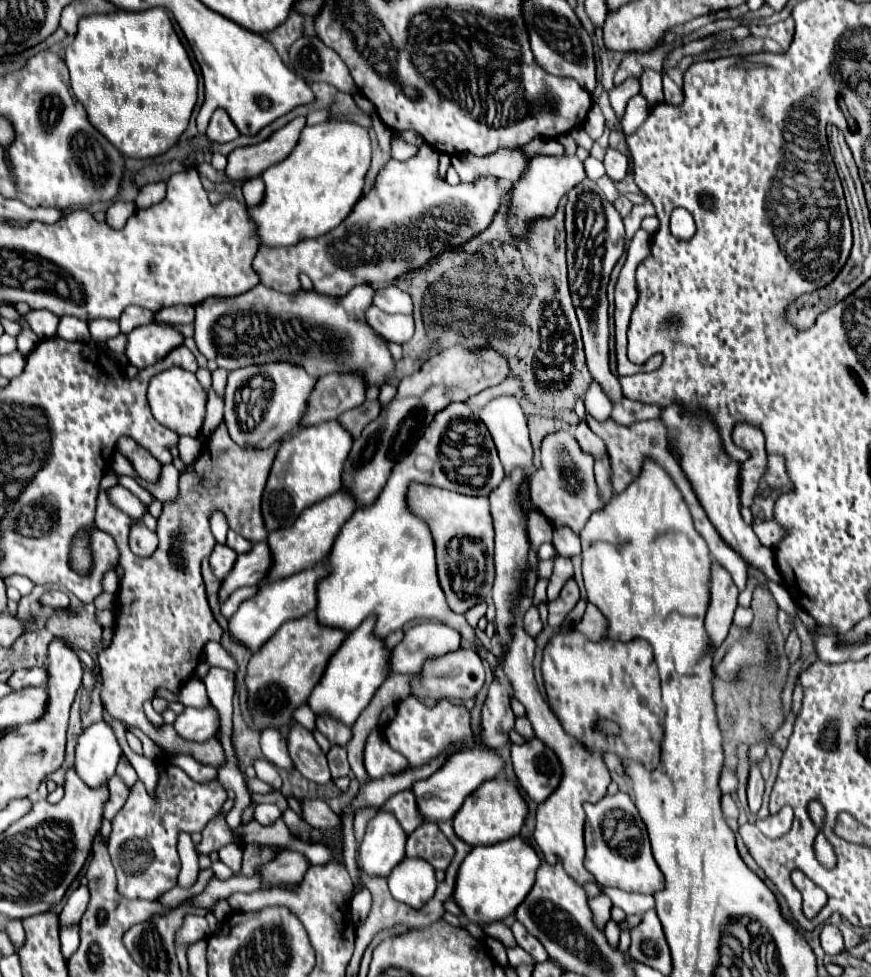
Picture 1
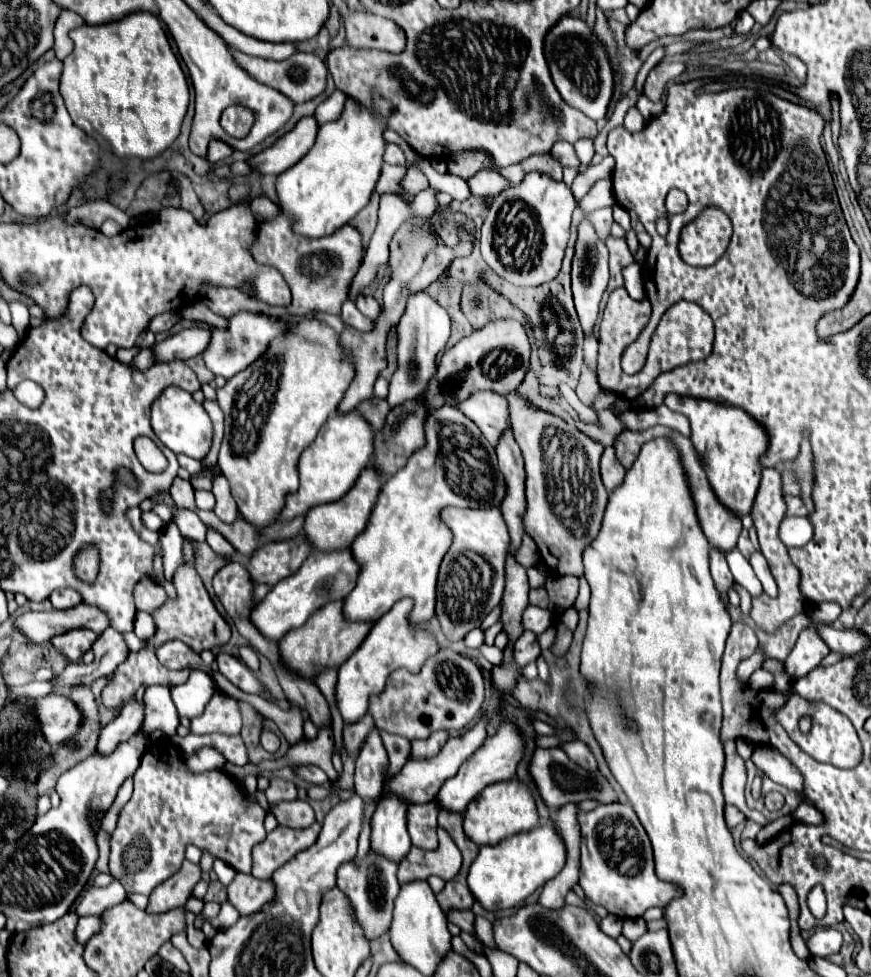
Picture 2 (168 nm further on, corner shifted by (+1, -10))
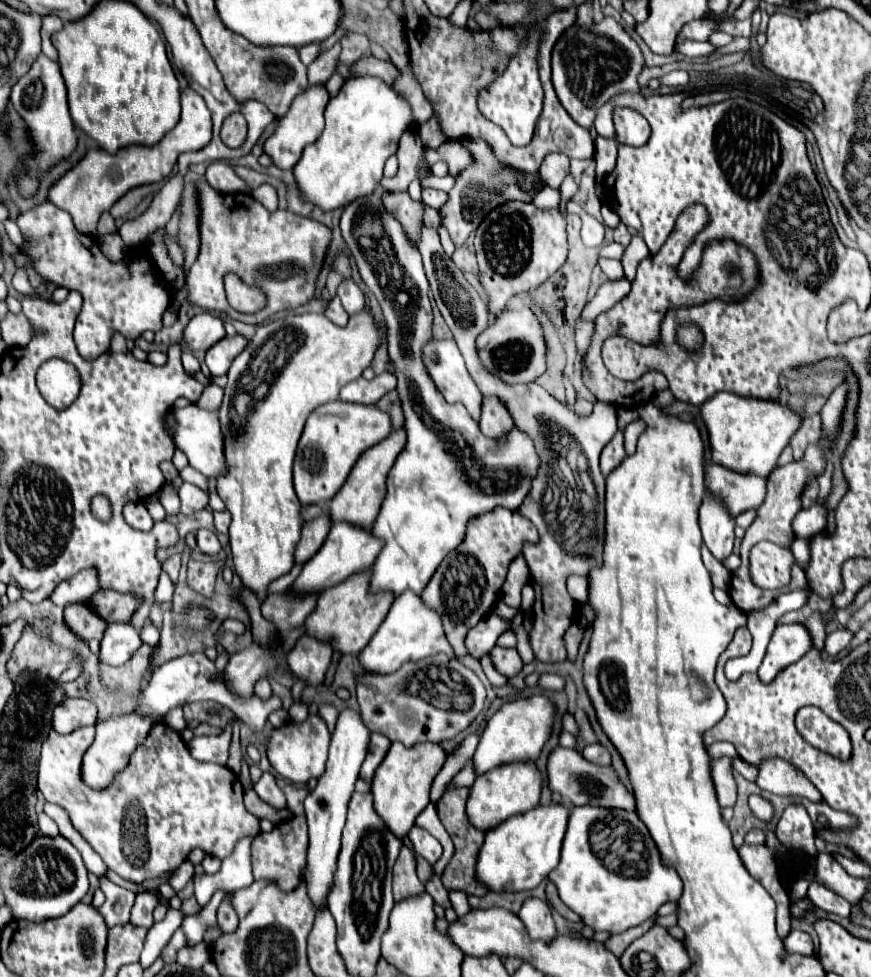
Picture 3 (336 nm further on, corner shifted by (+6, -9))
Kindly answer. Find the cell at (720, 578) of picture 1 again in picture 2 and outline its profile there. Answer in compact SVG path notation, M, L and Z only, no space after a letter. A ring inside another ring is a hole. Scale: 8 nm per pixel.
M711 549L709 557L711 557L711 575L715 579L715 585L717 585L719 593L721 593L721 597L723 597L723 601L727 603L727 591L729 591L729 587L733 583L733 575L731 575L729 565L725 561L725 553Z

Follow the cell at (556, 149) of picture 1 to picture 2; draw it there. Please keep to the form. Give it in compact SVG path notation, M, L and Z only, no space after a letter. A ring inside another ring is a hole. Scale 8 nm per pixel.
M479 171L477 175L469 177L467 183L473 195L497 195L507 185L507 181L493 171Z

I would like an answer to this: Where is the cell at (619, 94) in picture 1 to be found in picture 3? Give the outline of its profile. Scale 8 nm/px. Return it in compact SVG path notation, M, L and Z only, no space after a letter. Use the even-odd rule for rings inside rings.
M708 20L688 22L688 24L684 24L684 28L680 30L680 34L678 34L678 38L676 38L676 46L682 44L682 42L686 42L686 40L708 40L708 36L710 36L714 30L720 30L718 24L708 22Z

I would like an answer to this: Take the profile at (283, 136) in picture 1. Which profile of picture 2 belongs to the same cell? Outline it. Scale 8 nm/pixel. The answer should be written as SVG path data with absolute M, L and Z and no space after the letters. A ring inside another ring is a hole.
M303 117L289 133L279 137L275 145L269 149L261 151L259 155L251 157L249 163L255 167L259 173L275 173L281 175L289 167L293 167L315 143L315 135L319 131L319 125L315 117Z

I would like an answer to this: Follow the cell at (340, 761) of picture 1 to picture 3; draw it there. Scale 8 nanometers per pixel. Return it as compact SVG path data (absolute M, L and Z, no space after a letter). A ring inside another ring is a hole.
M302 636L298 638L298 644L294 644L294 650L290 650L288 664L296 678L310 686L320 686L332 666L332 646L330 642Z

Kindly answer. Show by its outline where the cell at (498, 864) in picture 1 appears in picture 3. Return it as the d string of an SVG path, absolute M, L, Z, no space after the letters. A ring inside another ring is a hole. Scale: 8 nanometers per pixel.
M562 804L536 806L520 816L510 816L490 830L476 860L476 880L490 892L534 890L558 866L568 814L568 806Z

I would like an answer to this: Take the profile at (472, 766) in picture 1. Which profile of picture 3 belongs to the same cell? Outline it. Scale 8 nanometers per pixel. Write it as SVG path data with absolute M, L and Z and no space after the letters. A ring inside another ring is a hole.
M546 696L518 698L514 702L502 704L502 708L488 720L488 724L480 736L480 744L472 758L476 774L482 776L492 768L498 768L498 766L510 764L510 762L528 762L528 760L534 762L538 758L544 742L550 736L552 722L554 722L554 706Z

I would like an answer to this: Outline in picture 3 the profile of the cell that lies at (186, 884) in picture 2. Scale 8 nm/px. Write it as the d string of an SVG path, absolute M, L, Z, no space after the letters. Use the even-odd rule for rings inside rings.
M148 890L148 892L136 894L130 922L136 926L142 926L142 928L152 928L152 924L154 924L152 912L158 904L160 904L160 892L158 890Z

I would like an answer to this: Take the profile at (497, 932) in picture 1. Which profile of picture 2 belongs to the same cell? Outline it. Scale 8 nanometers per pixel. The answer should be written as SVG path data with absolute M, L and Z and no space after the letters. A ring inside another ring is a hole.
M449 909L447 919L451 923L455 923L461 931L473 933L473 911L453 911L453 909Z

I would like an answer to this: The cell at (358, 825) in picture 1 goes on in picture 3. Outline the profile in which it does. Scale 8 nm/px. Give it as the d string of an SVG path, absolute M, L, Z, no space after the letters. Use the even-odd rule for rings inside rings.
M454 788L454 790L446 790L442 794L442 798L436 802L436 810L438 810L438 816L442 820L442 824L446 826L454 846L456 846L456 854L452 856L450 864L446 866L444 874L442 874L442 884L446 890L462 890L466 894L474 894L474 896L484 896L488 890L476 882L474 878L474 866L476 866L476 856L478 856L478 850L484 842L484 832L480 830L474 830L474 826L470 826L468 818L466 818L466 812L464 812L464 806L466 806L466 798L468 798L468 788Z

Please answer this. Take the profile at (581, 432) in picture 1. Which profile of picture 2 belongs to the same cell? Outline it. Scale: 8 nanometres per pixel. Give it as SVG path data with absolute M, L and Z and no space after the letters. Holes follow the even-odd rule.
M597 411L597 423L583 423L581 419L575 419L575 427L605 447L613 445L617 435L625 431L625 423L611 411Z

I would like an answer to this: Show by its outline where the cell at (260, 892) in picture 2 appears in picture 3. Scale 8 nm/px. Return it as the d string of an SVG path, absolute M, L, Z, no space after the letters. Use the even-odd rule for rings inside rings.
M226 892L220 908L218 908L218 924L222 932L232 932L238 926L238 914L232 906L232 892Z

